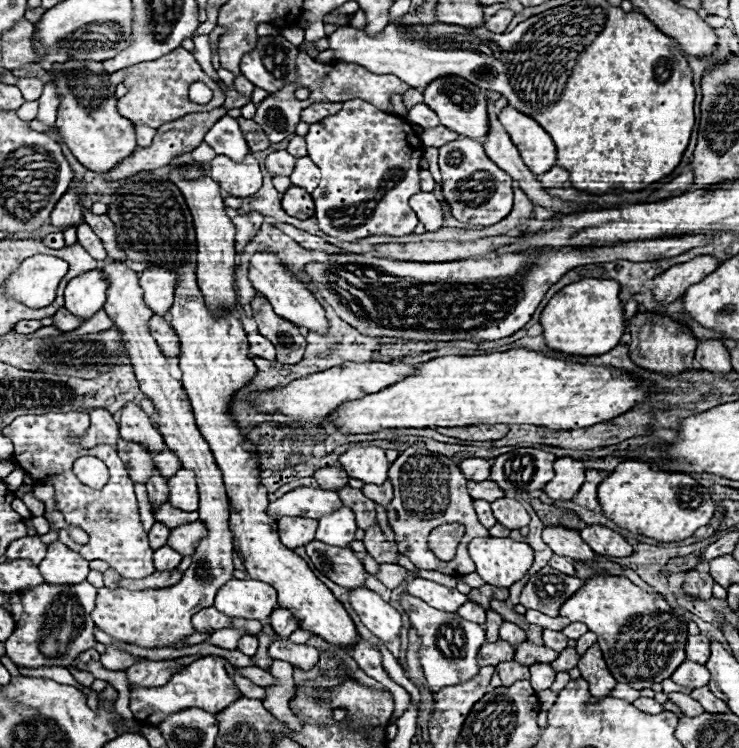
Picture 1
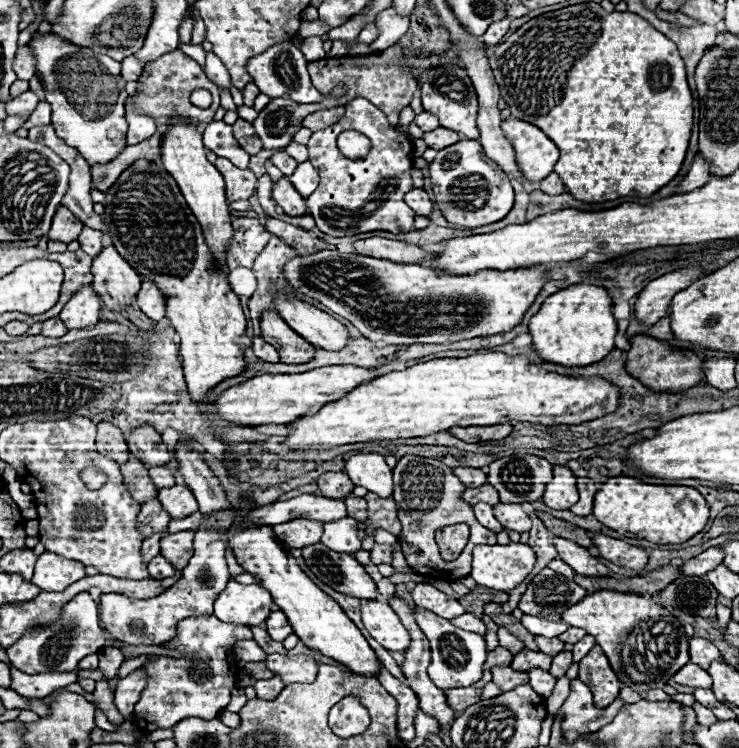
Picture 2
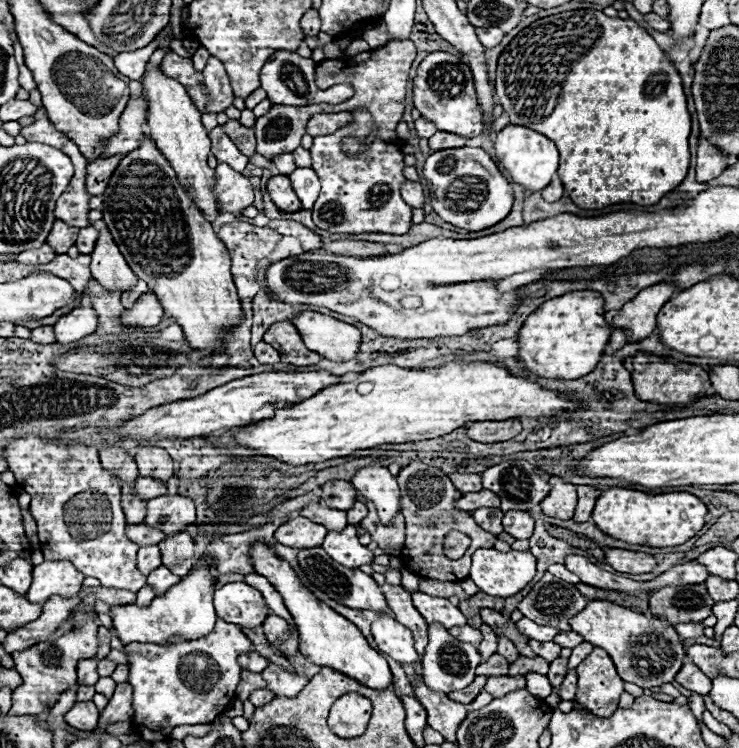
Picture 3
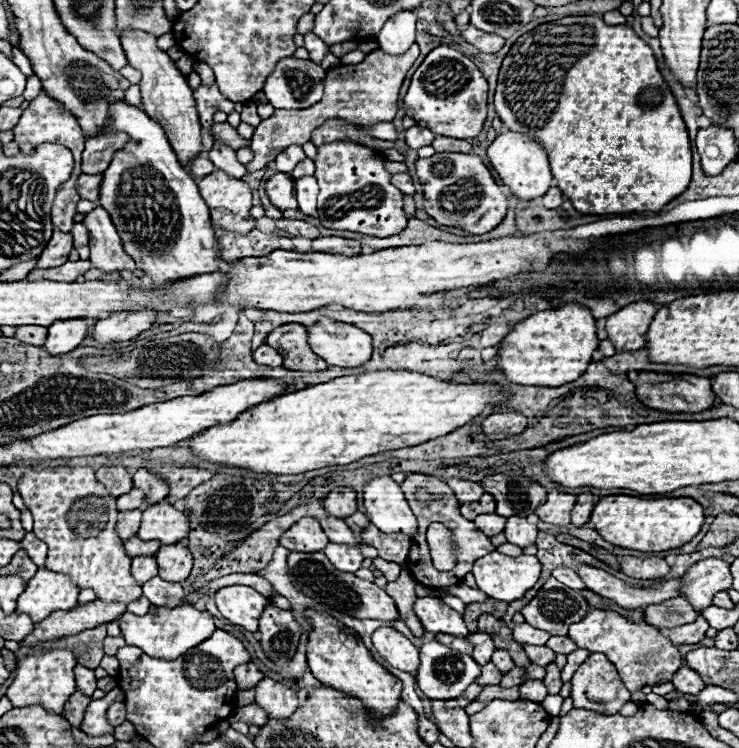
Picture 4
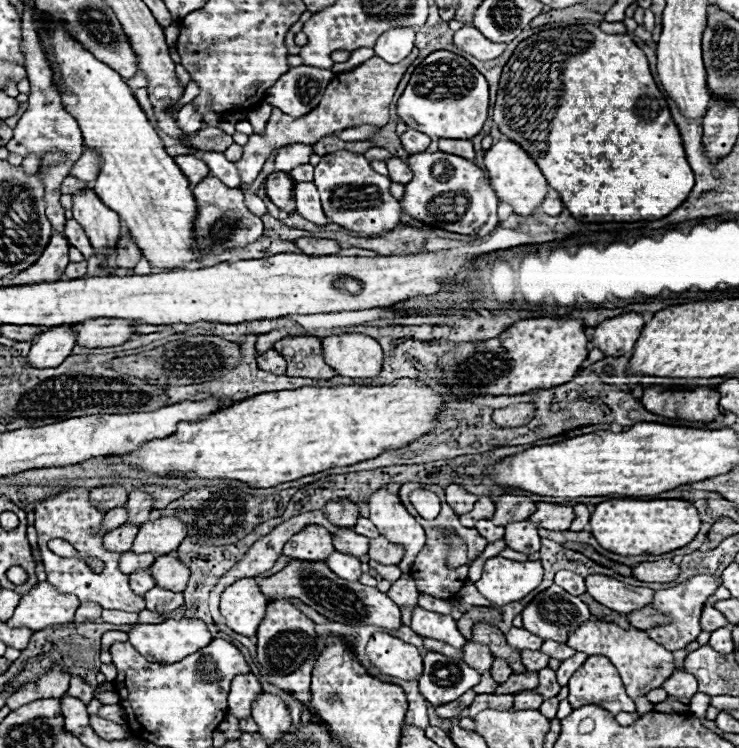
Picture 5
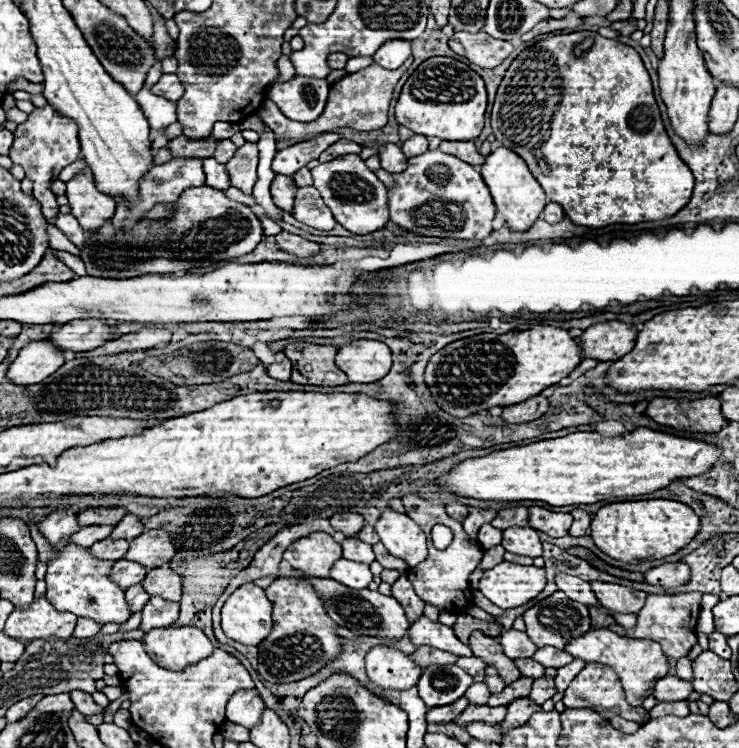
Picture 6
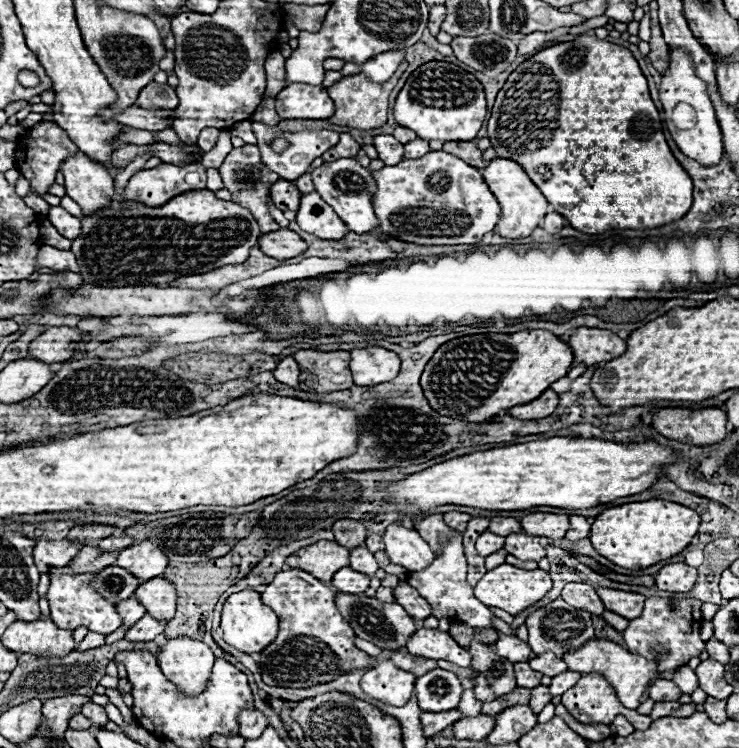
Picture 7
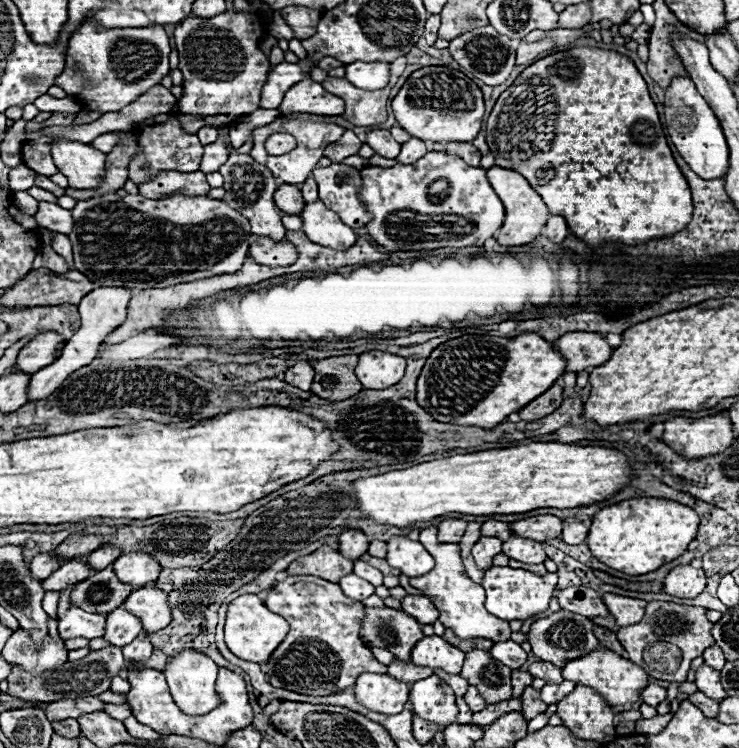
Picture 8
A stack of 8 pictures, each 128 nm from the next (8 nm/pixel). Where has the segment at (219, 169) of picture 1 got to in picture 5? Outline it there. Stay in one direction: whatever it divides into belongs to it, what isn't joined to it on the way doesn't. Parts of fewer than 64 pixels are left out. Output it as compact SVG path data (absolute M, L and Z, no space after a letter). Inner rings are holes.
M206 176L200 184L194 186L194 198L198 204L196 218L194 218L194 232L196 232L196 250L206 256L206 254L222 254L224 250L232 250L238 246L248 246L248 242L256 242L256 238L262 236L262 220L248 212L244 206L244 196L238 188L228 188L224 186L218 178ZM204 206L214 206L214 208L204 208ZM220 208L222 212L216 212Z

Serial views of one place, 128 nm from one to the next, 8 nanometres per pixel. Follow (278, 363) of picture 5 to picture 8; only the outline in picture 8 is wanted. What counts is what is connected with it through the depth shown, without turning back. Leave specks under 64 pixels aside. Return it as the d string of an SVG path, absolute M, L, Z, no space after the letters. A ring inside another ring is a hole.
M300 360L296 362L294 366L290 366L286 372L284 372L284 382L308 392L312 382L314 382L314 370L310 366L310 362L306 360Z

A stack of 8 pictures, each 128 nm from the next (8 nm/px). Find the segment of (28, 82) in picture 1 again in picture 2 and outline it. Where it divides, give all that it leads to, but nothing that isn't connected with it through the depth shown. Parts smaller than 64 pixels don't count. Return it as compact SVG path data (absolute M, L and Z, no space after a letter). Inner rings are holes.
M24 92L18 98L6 102L6 114L8 116L22 116L22 118L30 118L30 114L36 110L38 106L38 98L34 92Z

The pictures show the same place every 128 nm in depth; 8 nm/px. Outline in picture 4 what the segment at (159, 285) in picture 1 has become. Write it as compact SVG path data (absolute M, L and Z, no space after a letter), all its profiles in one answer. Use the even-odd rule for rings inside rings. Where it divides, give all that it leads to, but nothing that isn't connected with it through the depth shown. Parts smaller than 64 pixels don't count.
M140 310L140 312L128 312L128 314L112 314L104 320L98 320L92 324L90 334L100 344L114 344L114 342L126 342L142 334L144 330L152 328L156 320L154 310Z

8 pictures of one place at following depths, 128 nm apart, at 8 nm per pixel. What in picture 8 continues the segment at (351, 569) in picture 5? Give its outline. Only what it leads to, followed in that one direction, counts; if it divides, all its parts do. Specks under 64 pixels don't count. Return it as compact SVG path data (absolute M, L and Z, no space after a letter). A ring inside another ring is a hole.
M348 574L340 580L340 588L344 592L344 596L356 600L356 602L362 602L366 600L368 596L374 594L374 586L370 582L364 582L362 578L358 578L356 574Z

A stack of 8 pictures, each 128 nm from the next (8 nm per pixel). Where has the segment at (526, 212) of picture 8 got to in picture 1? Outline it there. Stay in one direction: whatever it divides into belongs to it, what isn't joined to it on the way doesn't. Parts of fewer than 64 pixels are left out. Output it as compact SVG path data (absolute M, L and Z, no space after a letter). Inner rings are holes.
M506 106L498 114L498 120L510 134L532 174L540 176L556 164L556 146L548 132L536 120L510 106Z

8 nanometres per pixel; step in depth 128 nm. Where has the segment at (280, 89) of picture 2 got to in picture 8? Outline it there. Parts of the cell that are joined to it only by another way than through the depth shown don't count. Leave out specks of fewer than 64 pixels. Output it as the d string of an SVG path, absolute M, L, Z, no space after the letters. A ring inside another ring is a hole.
M306 78L286 92L278 110L280 114L308 112L320 116L340 116L344 112L344 100L326 92L322 84Z

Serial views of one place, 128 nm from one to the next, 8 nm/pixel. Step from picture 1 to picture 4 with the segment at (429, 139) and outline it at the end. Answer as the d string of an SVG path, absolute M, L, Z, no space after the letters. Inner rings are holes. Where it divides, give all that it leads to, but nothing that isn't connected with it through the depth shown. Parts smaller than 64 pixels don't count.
M436 136L436 140L432 142L436 152L472 152L472 144L468 140L458 140L458 138L444 138L444 136Z

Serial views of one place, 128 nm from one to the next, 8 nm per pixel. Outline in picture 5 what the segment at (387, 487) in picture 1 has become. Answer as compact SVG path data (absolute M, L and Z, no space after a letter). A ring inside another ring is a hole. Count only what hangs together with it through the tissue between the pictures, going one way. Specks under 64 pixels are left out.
M378 536L376 540L370 540L370 552L368 556L380 564L386 564L386 566L396 566L402 556L404 556L404 550L402 546L396 546L396 544L390 544L386 538Z

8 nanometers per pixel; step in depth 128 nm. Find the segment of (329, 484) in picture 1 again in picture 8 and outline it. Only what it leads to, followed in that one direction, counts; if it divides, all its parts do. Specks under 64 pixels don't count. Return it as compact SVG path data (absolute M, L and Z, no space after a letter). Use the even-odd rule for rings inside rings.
M344 530L340 536L340 554L344 554L350 560L358 560L368 552L370 538L360 530Z

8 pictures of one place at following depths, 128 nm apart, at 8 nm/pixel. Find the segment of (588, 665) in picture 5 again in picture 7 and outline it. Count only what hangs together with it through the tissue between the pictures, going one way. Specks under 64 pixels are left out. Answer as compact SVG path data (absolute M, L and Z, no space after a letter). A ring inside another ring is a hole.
M600 674L582 676L574 688L562 694L562 704L582 724L612 724L618 714L624 714L636 730L644 730L652 724L650 716L624 708L614 688Z

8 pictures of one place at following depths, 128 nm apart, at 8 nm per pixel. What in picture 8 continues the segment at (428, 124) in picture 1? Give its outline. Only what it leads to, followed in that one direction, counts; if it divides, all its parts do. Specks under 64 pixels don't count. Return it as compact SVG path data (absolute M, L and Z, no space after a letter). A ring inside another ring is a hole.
M410 138L408 142L402 144L400 148L400 154L398 154L398 162L416 162L420 160L424 154L428 152L428 144L424 140L418 140L418 138Z

